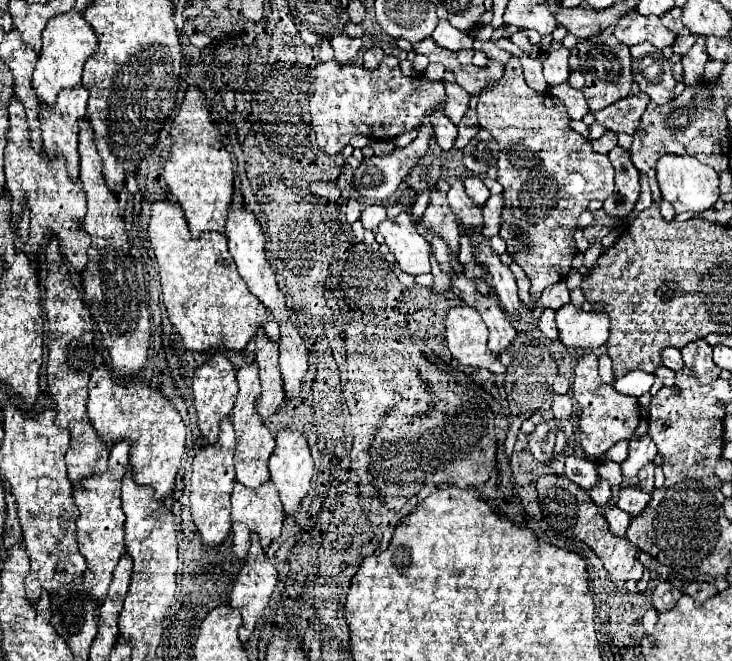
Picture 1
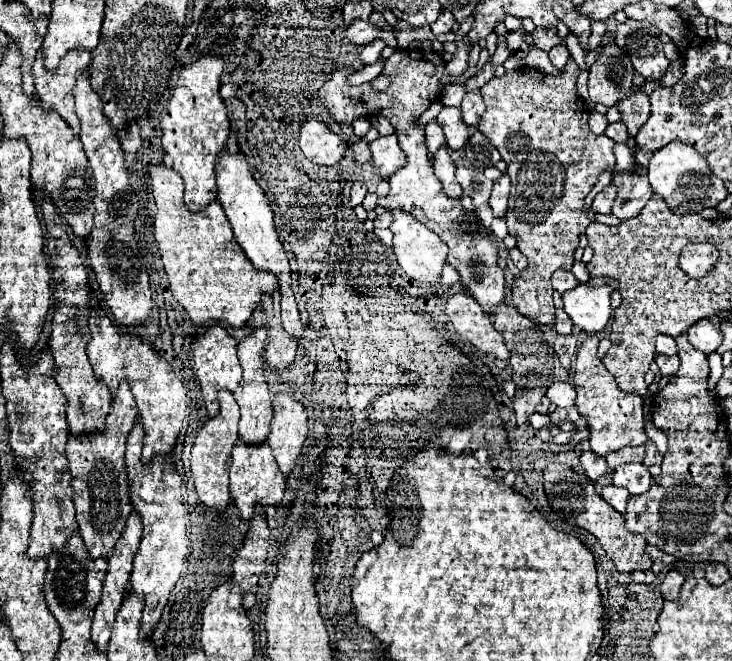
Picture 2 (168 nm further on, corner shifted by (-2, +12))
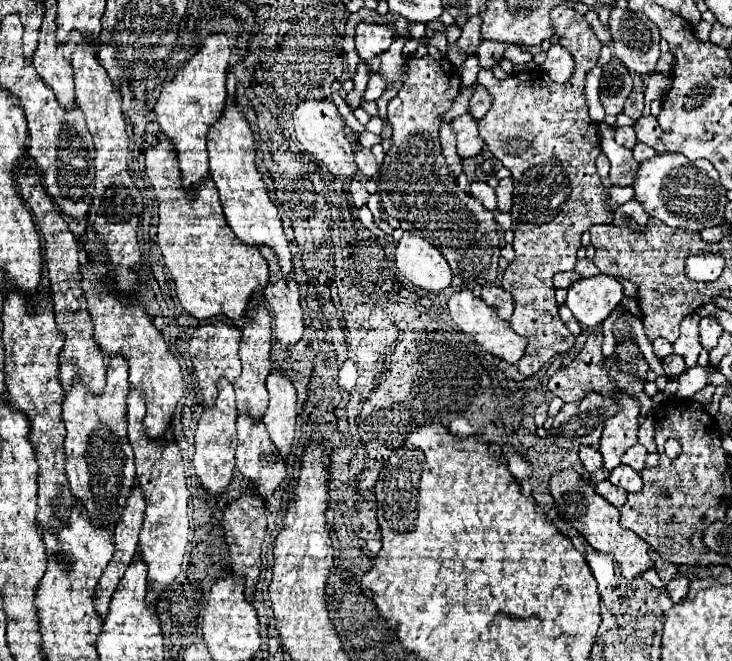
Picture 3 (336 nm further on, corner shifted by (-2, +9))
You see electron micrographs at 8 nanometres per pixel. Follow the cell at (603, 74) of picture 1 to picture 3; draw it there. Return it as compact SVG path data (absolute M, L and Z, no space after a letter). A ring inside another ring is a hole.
M620 61L604 65L600 77L600 103L608 115L618 115L624 109L624 101L632 91L632 77Z

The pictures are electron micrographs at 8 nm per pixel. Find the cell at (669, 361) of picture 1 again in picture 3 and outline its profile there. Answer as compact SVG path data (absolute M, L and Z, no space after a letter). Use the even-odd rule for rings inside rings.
M656 339L656 341L652 341L652 347L654 347L654 355L656 355L658 359L664 359L666 355L672 353L672 345L670 345L666 339Z

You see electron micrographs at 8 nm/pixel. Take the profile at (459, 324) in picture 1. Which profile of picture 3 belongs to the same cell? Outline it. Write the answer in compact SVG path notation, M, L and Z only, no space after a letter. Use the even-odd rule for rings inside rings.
M456 291L450 301L448 301L448 309L450 309L450 317L452 317L452 325L456 330L460 329L465 334L472 335L476 342L482 346L488 353L504 359L506 363L518 363L526 351L528 341L524 337L520 337L508 321L500 319L496 309L486 305L480 297L472 295L472 291Z

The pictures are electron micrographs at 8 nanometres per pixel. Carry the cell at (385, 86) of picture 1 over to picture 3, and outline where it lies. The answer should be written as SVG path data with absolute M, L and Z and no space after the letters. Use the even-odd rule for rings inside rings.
M428 55L422 59L410 59L408 77L400 89L400 93L388 103L388 115L392 121L392 147L386 151L386 157L380 167L380 195L384 211L400 223L404 231L412 231L428 239L450 263L454 275L472 277L478 283L496 281L498 275L498 257L500 257L500 227L494 221L494 213L488 211L478 199L464 193L454 175L448 175L446 159L440 151L440 119L452 107L456 95L460 91L460 75L450 61L434 61Z

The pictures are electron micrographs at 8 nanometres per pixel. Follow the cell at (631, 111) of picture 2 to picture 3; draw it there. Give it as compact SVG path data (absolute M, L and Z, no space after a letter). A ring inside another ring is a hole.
M650 115L650 117L640 117L634 125L636 129L636 135L638 135L638 141L640 143L646 143L650 145L652 149L656 149L656 153L666 153L666 147L664 143L660 141L660 135L662 135L662 129L658 125L658 121Z

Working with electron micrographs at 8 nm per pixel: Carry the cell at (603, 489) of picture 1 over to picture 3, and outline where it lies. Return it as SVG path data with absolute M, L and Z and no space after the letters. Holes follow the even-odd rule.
M590 445L580 447L580 461L586 471L596 471L602 467L602 455L598 453L596 447L590 447Z

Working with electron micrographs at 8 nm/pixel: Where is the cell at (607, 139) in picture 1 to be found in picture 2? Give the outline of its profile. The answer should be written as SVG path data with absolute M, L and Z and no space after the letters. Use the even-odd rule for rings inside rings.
M614 122L614 124L608 124L608 128L606 128L606 132L604 132L608 138L612 138L614 142L626 142L628 140L628 132L626 132L626 128L624 128L624 124L622 122Z

